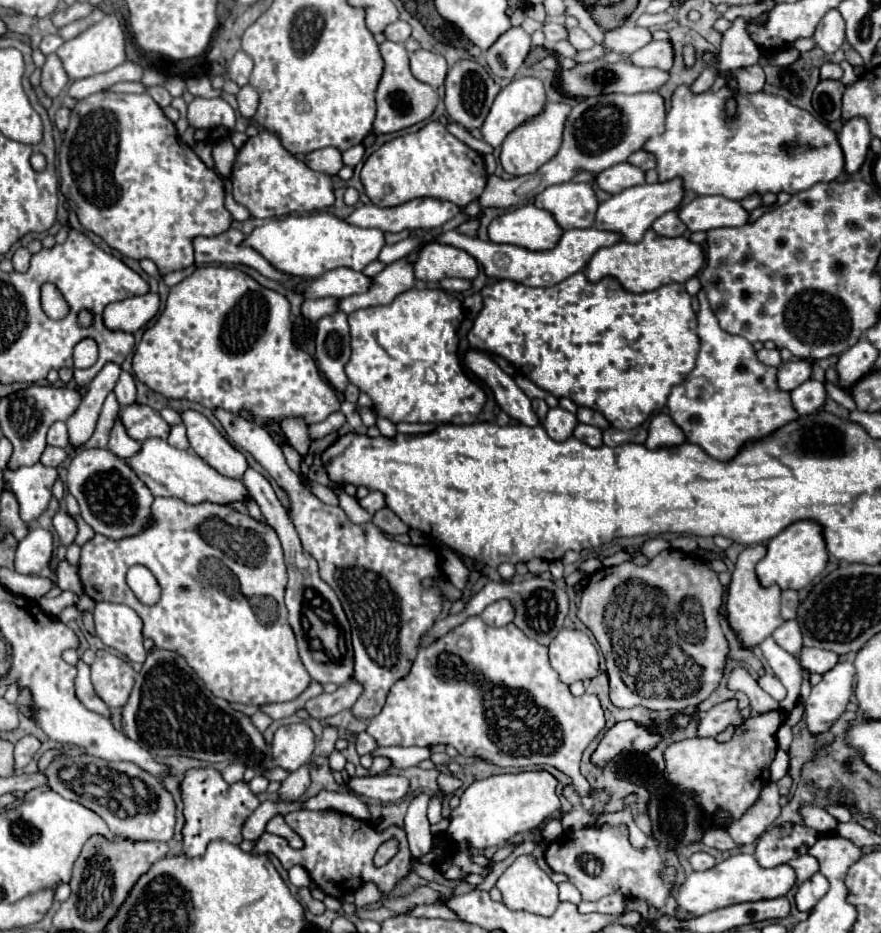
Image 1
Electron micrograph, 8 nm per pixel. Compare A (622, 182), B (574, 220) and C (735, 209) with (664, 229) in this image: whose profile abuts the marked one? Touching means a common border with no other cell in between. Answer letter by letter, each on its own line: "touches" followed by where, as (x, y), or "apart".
A: apart
B: apart
C: touches (682, 221)

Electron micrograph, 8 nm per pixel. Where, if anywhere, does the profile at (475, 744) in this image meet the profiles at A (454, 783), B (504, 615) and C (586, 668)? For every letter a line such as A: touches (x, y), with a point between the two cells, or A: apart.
A: apart
B: touches (493, 626)
C: touches (554, 669)

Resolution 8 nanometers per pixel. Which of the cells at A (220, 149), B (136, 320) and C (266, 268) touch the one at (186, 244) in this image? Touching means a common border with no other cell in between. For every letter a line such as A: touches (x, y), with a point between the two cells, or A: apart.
A: touches (218, 173)
B: apart
C: touches (205, 236)

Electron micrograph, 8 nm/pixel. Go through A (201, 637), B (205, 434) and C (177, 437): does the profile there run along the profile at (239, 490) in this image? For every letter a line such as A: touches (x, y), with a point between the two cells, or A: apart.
A: touches (193, 504)
B: touches (212, 466)
C: touches (175, 446)

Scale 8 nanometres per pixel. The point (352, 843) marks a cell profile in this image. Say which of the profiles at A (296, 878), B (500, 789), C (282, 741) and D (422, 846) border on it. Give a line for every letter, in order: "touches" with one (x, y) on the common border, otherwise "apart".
A: touches (304, 870)
B: touches (451, 838)
C: apart
D: touches (409, 849)

